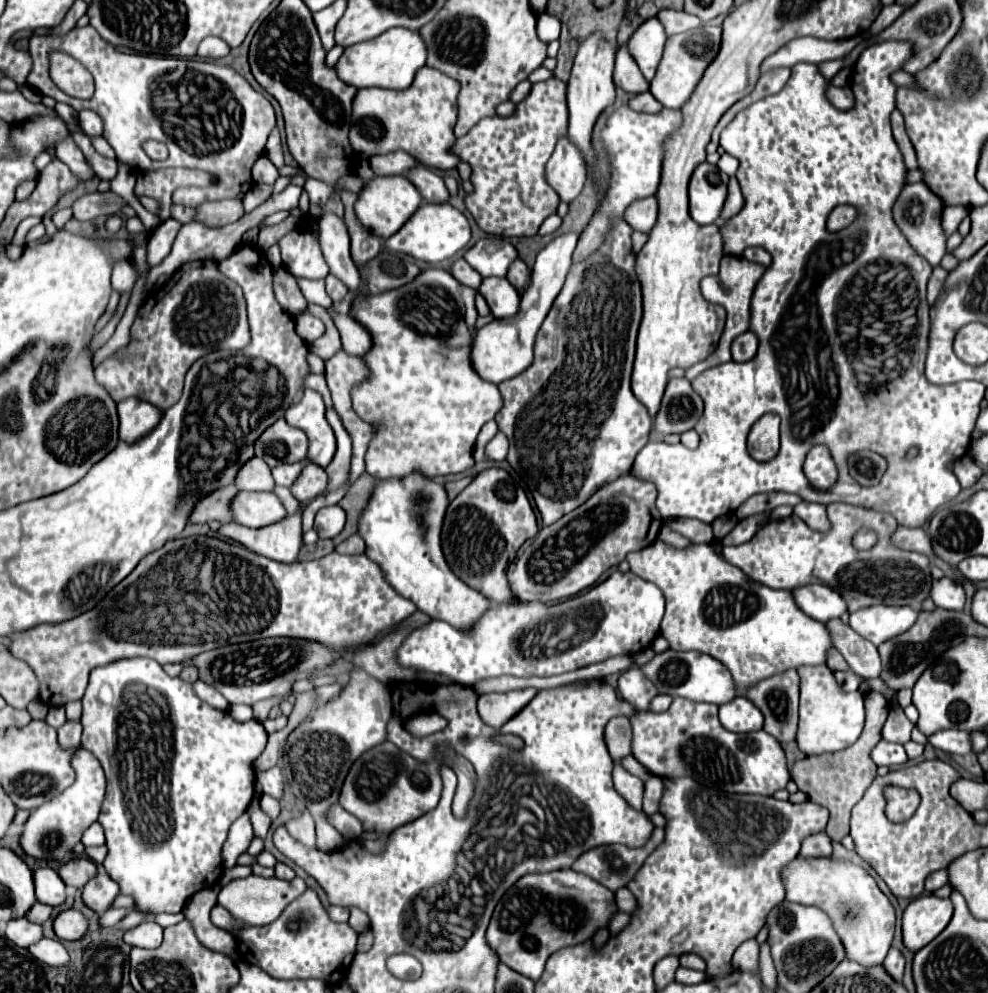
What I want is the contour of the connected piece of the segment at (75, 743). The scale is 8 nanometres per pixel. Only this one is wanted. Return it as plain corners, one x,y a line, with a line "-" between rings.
66,721
60,729
58,729
58,743
62,745
62,749
78,749
80,747
80,723
74,721

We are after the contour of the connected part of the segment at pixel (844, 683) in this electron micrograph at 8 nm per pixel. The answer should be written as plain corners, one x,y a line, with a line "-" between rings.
838,671
838,673
834,673
834,677
836,677
836,681
838,681
838,685
840,685
842,691
850,693
850,691
856,691
858,689
860,677
854,671
846,671
846,673
840,673

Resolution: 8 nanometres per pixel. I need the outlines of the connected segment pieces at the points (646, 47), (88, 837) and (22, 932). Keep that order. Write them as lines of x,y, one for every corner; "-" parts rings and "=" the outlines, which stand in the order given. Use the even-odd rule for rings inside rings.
654,17
646,23
642,23
642,27
638,27
638,31
630,37
628,41
628,51
630,55
636,59
642,75
650,81
656,73
656,67
662,59
664,53
664,45
666,45
666,31
662,27
662,23
=
94,823
94,825
90,825
90,827
84,831
82,843
84,843
84,847
90,847
90,845
104,845
104,831
102,831
100,823
=
12,919
8,921
6,937
14,941
18,947
28,949
30,945
34,945
34,941
40,941
44,937
44,931
42,931
42,925
30,923
26,919

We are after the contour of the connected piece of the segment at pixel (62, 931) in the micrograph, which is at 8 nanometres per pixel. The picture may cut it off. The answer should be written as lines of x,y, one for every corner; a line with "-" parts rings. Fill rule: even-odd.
78,909
62,911
54,921
54,931
60,939
68,939
68,941
80,939
84,937
86,929
88,929
88,919

